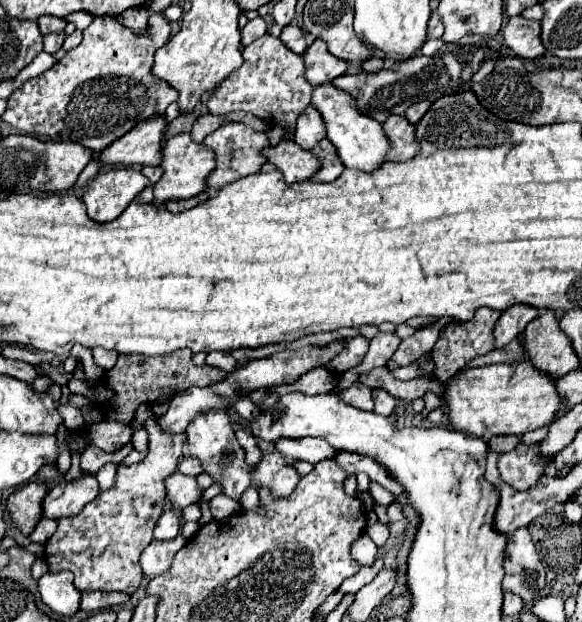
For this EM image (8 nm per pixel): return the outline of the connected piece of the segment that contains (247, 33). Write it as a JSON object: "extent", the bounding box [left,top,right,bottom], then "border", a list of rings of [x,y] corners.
{"extent":[242,17,266,45],"border":[[[262,17],[248,21],[248,25],[242,29],[242,45],[250,45],[254,39],[262,37],[264,33],[266,33],[266,21]]]}

